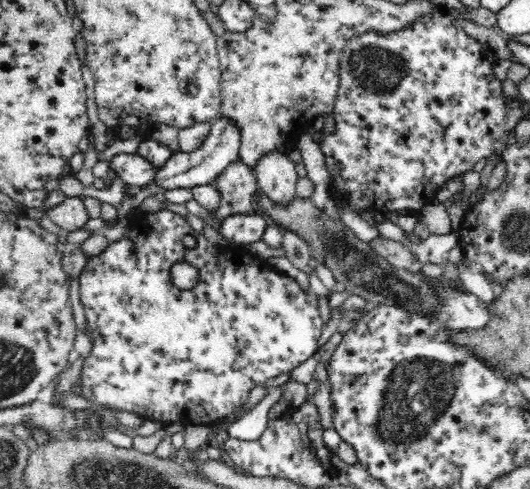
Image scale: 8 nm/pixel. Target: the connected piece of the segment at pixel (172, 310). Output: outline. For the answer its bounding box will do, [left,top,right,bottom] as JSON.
[77,208,324,427]

